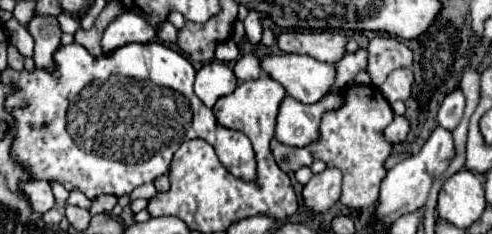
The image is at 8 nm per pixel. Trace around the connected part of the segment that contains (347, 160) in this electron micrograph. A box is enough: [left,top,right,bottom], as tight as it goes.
[271,85,393,209]

